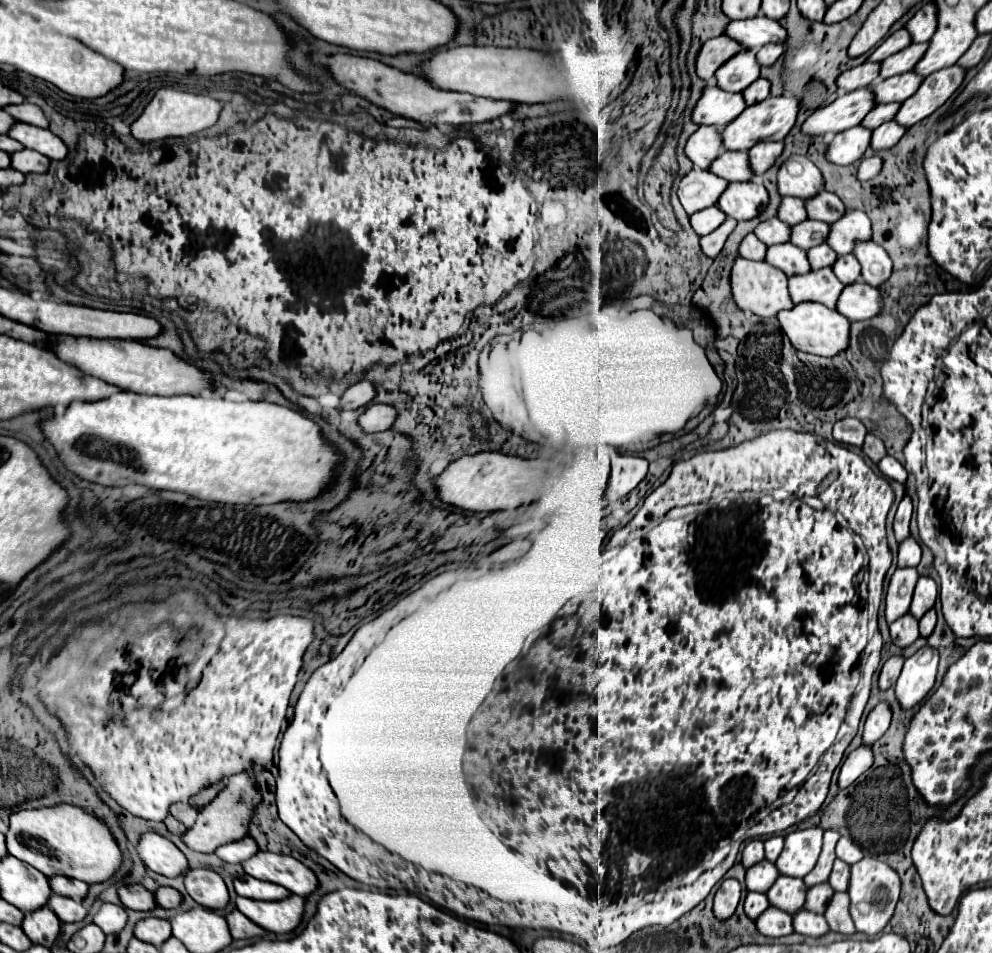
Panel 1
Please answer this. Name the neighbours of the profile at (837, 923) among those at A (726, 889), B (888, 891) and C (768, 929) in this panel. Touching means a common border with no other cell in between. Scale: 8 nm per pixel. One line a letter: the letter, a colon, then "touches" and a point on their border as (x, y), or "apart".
A: apart
B: touches (849, 912)
C: apart

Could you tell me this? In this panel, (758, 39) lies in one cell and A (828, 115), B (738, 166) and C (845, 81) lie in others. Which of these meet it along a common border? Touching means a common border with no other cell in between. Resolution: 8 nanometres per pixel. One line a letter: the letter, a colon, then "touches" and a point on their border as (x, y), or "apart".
A: apart
B: apart
C: apart

